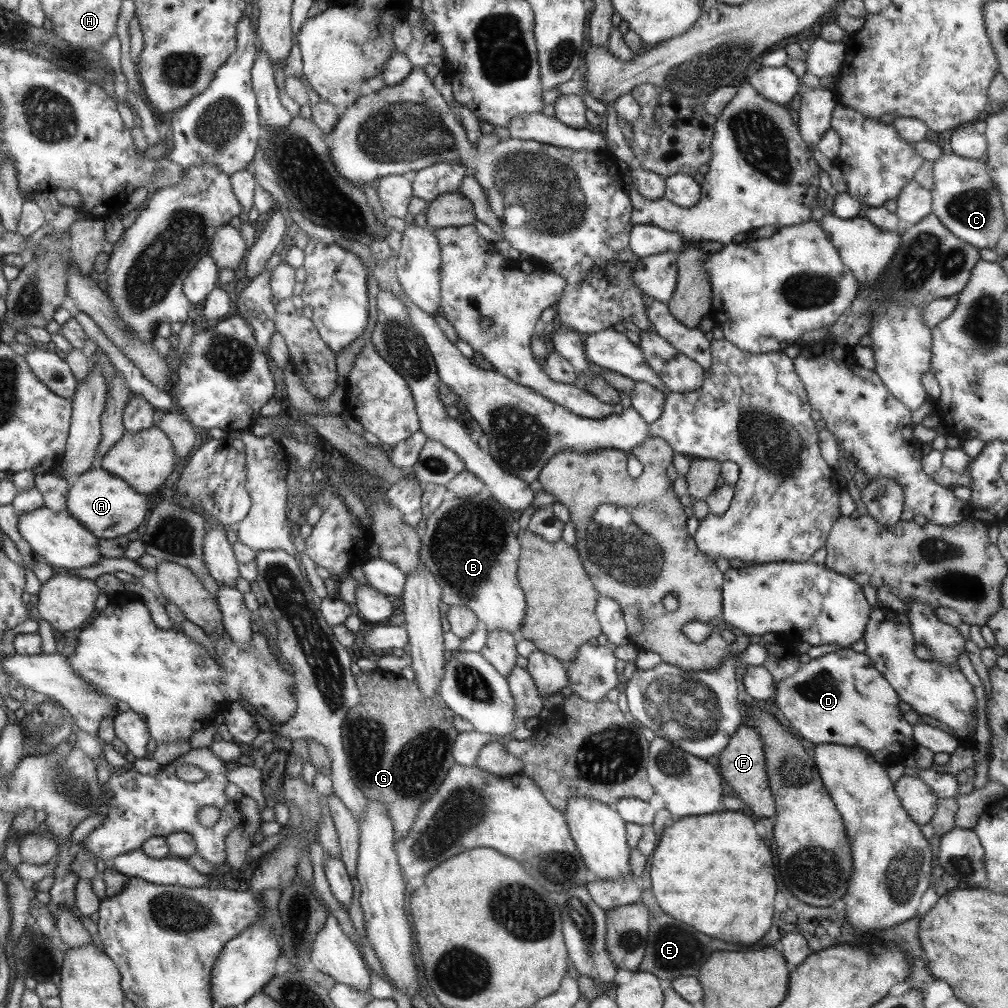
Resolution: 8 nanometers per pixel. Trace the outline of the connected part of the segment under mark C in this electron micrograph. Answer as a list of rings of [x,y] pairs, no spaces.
[[[951,149],[942,152],[934,162],[933,196],[934,215],[961,240],[981,249],[995,249],[1000,236],[1007,228],[1003,197],[992,183],[984,161],[969,160],[958,156]]]

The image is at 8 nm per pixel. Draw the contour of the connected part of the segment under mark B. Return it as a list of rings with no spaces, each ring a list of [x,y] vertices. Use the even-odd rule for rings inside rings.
[[[487,493],[443,501],[438,510],[428,517],[426,533],[421,538],[420,557],[440,582],[443,602],[447,608],[470,608],[479,621],[487,626],[488,634],[495,630],[506,630],[518,636],[527,613],[526,594],[520,587],[518,576],[522,545],[510,530],[510,518],[506,518],[504,507],[499,500]]]

